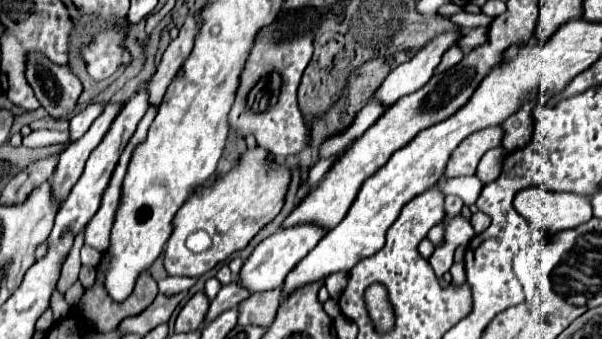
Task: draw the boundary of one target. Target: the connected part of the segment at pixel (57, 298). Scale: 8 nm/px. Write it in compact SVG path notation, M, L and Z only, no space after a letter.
M55 291L53 297L51 297L51 309L53 309L53 317L55 317L57 321L65 319L65 315L69 313L69 305L67 305L67 301L65 301L63 295L59 295L57 291Z

